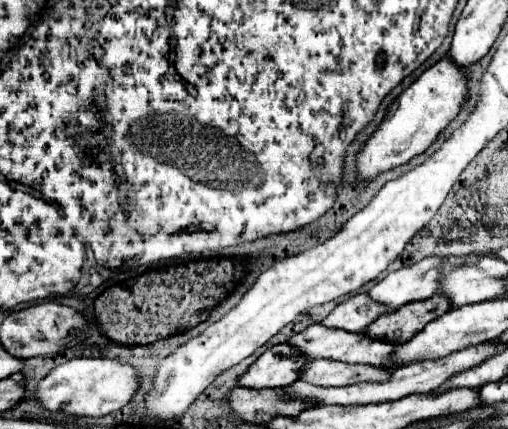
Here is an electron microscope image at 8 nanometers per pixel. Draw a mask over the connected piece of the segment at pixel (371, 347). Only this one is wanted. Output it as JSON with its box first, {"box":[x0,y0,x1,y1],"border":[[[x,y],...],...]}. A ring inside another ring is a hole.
{"box":[287,324,395,364],"border":[[[313,324],[307,326],[305,330],[293,334],[287,342],[291,348],[295,348],[303,358],[327,358],[327,360],[339,360],[339,362],[349,362],[349,364],[375,364],[375,360],[383,360],[395,344],[383,342],[383,340],[371,340],[365,334],[353,334],[347,330],[337,330],[337,328],[327,328],[323,324]]]}

